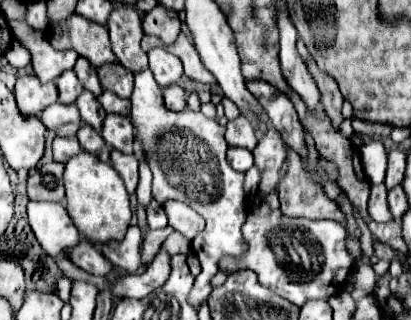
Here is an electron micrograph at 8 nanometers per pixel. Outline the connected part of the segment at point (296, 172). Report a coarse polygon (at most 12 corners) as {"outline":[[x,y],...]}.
{"outline":[[298,152],[278,186],[286,216],[346,226],[336,202],[312,180]]}

